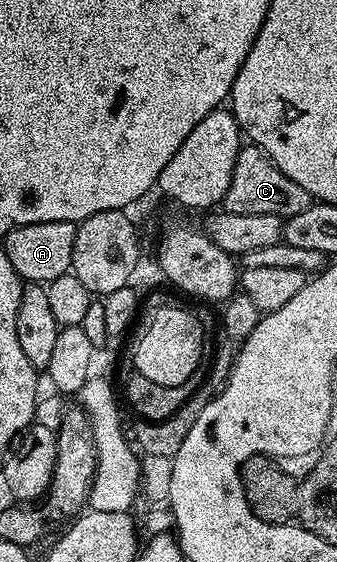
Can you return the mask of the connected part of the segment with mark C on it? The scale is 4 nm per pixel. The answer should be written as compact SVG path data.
M248 142L238 150L234 174L222 201L223 211L230 214L274 214L287 218L302 214L302 210L306 210L313 203L312 195L302 190L298 182L290 182L290 178L286 178L286 174L282 174L278 166L274 166L272 159L261 148Z

